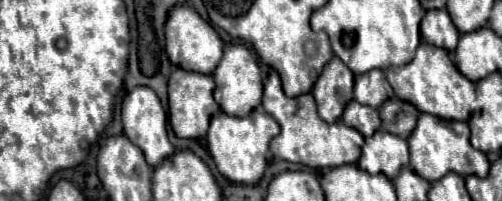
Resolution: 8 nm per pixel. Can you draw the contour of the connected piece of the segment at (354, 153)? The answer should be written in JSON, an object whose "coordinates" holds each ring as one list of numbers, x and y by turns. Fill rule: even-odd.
{"coordinates":[[271,70,269,76,265,78,263,108,281,126,281,134,275,136,269,144,269,150,273,152,275,160,297,162,297,164,305,164,305,166,311,166,311,168,335,168,335,166,353,164,353,162,359,160,363,136,355,128,345,126,341,120,335,122,335,124,327,124,325,120,321,120,311,94,287,98,282,90,279,74,275,70]]}

